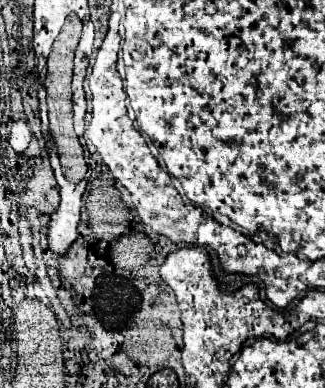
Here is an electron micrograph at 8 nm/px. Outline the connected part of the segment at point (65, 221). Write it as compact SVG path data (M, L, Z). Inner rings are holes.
M58 206L54 214L50 214L48 222L48 250L66 256L74 240L78 238L78 222L80 222L82 206Z

